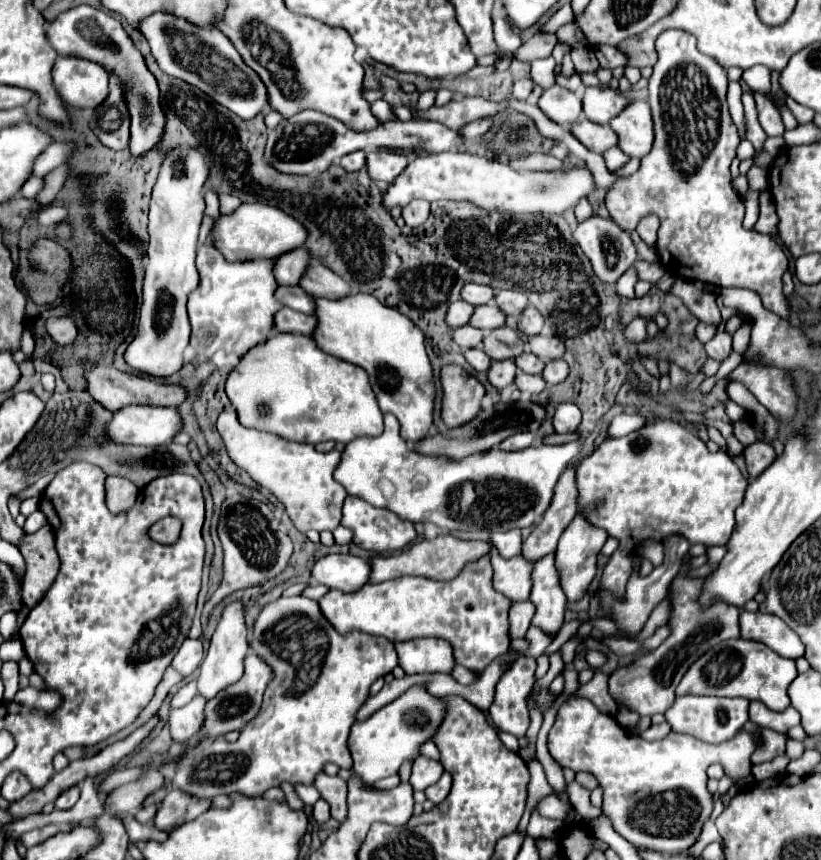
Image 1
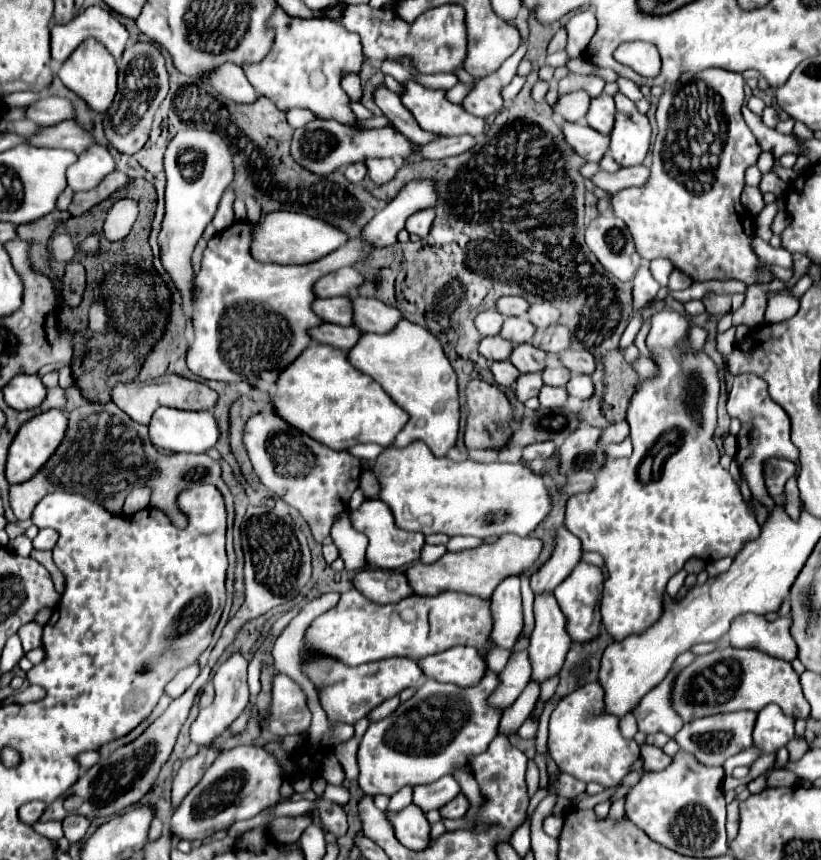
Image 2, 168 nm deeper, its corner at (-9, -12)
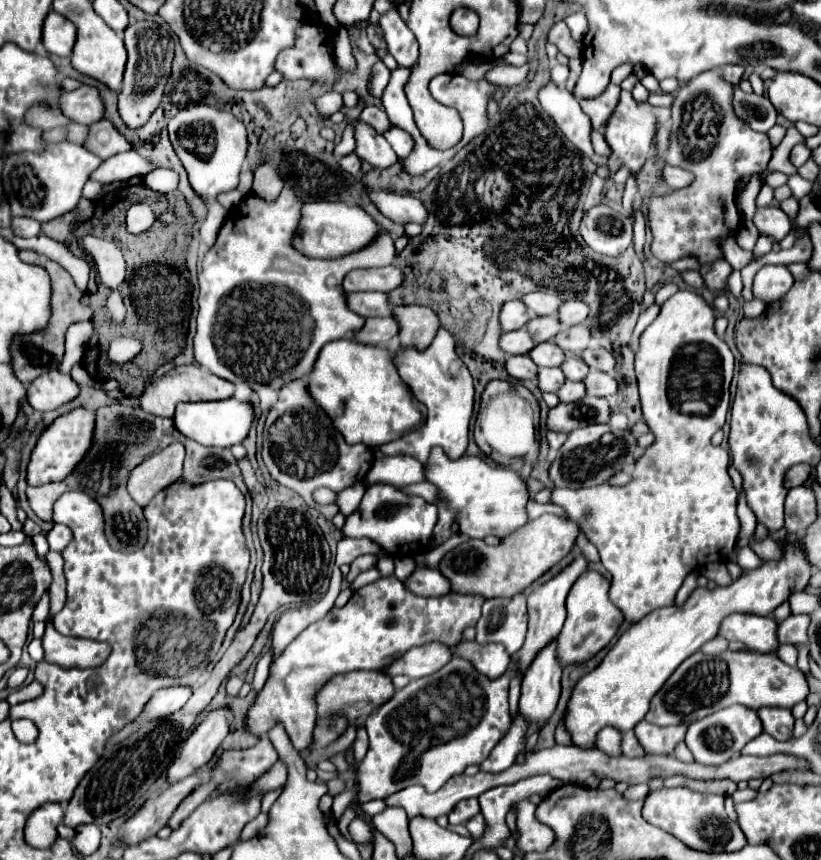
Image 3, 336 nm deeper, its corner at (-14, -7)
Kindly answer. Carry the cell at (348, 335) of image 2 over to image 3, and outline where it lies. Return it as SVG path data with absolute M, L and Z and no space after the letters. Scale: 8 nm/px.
M372 317L356 333L356 339L368 345L388 345L398 335L398 323L394 317Z

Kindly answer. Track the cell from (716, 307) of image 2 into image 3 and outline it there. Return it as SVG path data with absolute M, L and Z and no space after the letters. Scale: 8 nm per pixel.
M712 261L712 265L702 265L700 267L700 273L706 281L706 287L712 289L712 291L718 291L726 285L730 273L732 273L732 267L728 265L728 261Z

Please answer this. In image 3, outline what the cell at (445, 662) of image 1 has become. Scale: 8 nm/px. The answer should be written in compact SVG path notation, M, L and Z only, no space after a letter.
M464 641L458 647L454 647L454 655L472 661L472 665L490 679L504 675L510 665L510 655L500 643L478 645L474 641Z

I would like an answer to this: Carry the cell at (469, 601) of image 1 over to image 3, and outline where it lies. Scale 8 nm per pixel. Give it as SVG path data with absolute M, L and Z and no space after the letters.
M380 577L378 581L354 591L350 601L344 607L334 607L324 619L308 625L280 653L280 657L272 663L268 681L264 683L262 691L256 695L256 701L246 713L244 725L254 733L256 737L266 735L274 725L282 725L284 731L288 733L292 745L304 753L308 745L312 743L312 729L316 725L316 693L320 693L322 685L330 681L334 675L350 673L350 671L360 671L360 669L372 669L380 671L392 665L392 661L400 659L408 649L430 643L430 641L442 641L448 647L454 647L462 639L462 631L466 627L474 627L476 621L480 619L480 609L482 609L484 597L480 595L462 595L462 593L450 593L444 597L420 597L408 591L408 587L396 579L396 577Z

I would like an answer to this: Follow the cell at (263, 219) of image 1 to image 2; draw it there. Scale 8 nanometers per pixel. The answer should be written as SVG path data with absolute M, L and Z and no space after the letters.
M297 212L263 214L257 222L253 222L253 230L251 230L251 254L257 262L309 264L337 250L345 242L347 242L347 236L335 226Z

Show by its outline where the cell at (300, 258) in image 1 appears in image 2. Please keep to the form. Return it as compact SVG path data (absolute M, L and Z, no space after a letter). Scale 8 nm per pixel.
M347 266L343 270L335 270L335 272L319 278L319 282L315 282L315 296L317 298L347 296L361 282L363 282L363 276L355 268Z

